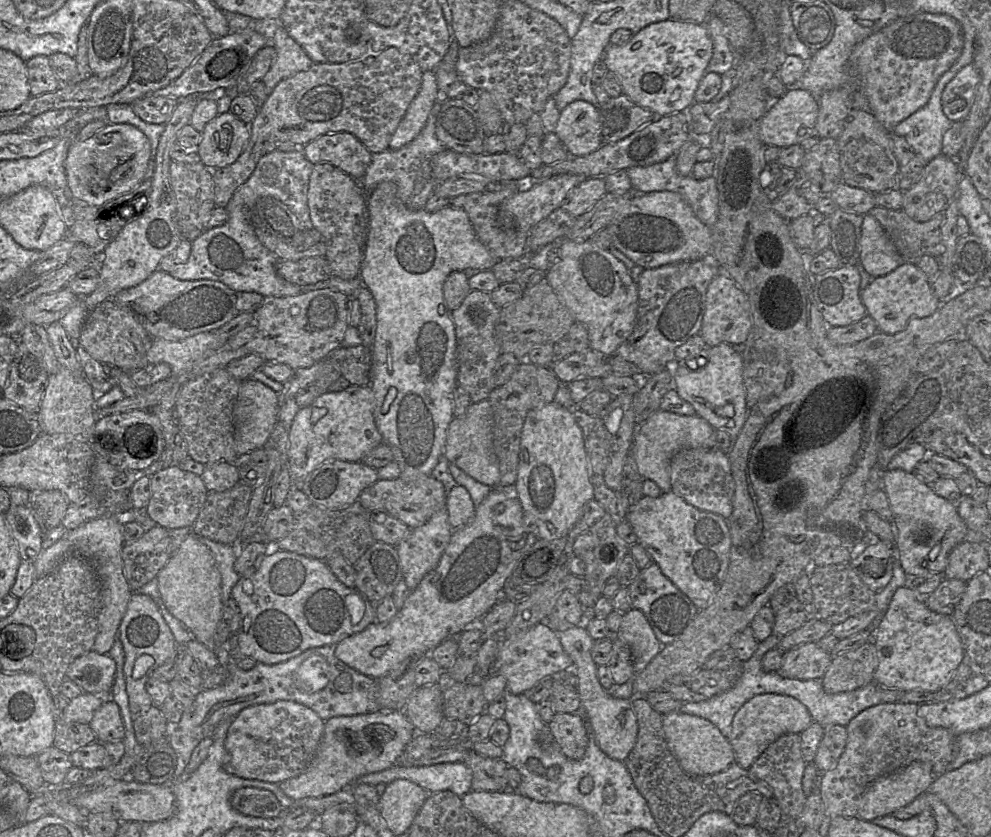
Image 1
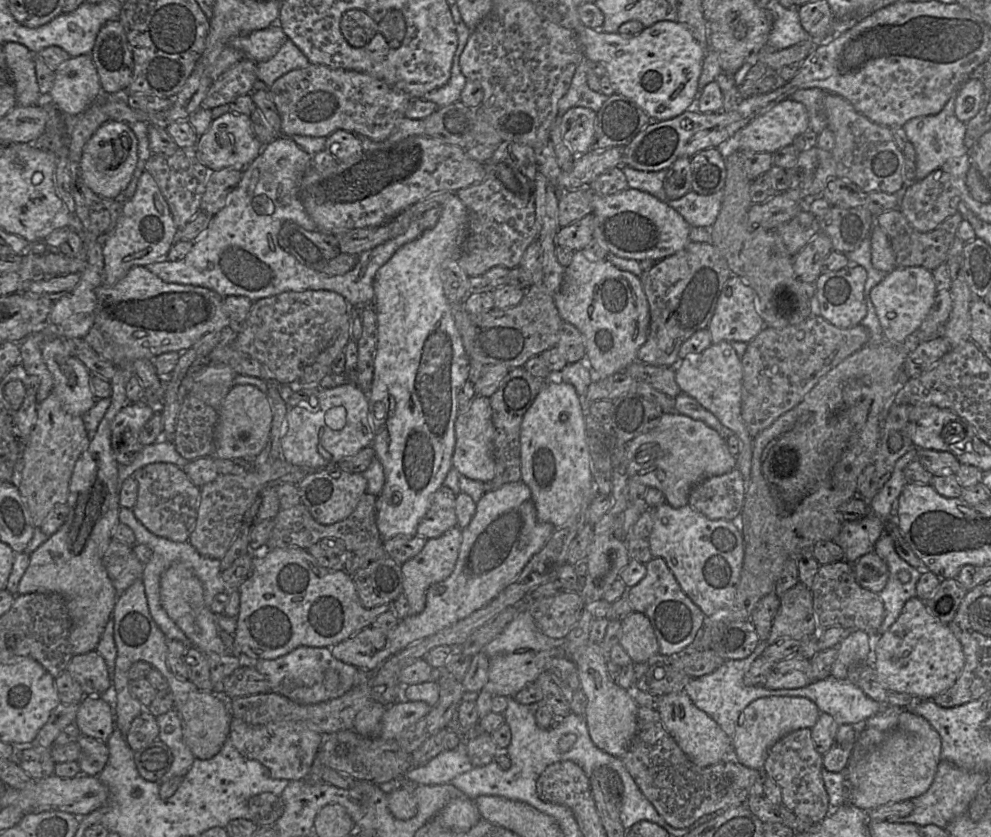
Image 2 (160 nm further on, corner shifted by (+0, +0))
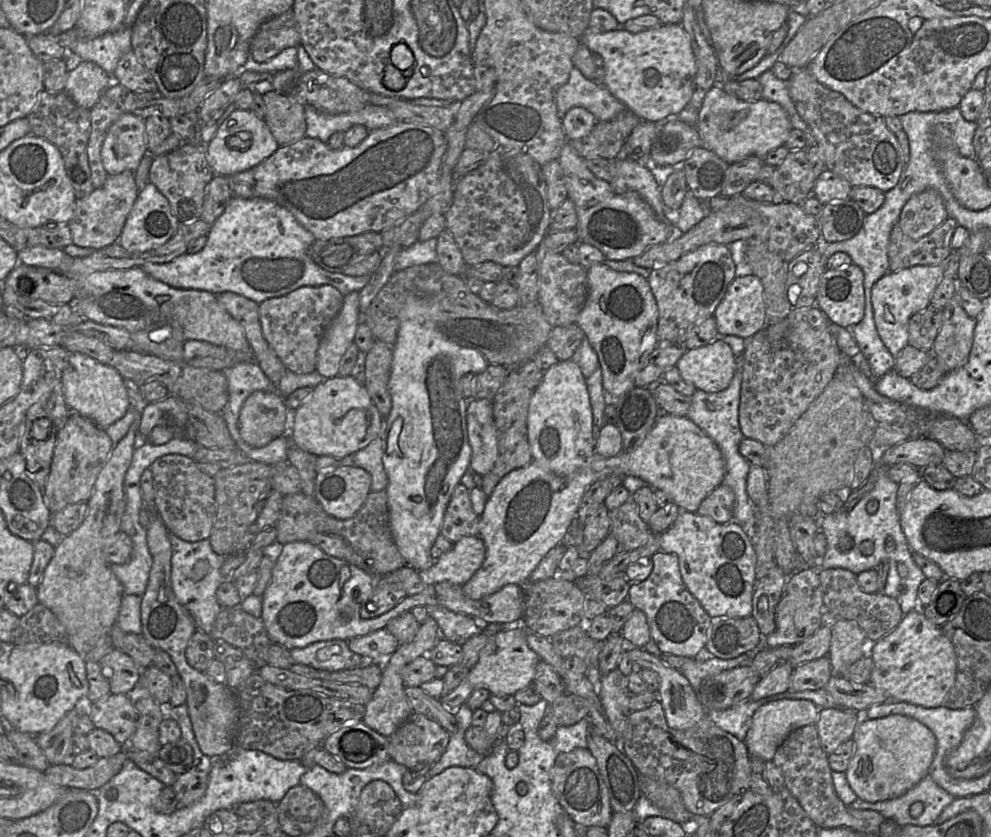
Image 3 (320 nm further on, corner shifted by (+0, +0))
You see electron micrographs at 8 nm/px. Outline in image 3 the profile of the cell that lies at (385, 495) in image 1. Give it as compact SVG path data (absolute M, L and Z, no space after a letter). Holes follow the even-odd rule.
M459 483L445 510L440 535L452 542L464 536L479 536L479 522L480 516L472 508L470 490Z

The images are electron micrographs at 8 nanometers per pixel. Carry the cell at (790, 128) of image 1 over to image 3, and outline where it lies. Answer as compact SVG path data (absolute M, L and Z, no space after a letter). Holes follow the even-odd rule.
M715 85L703 100L696 128L703 146L732 164L751 156L764 159L767 153L785 145L793 127L787 112L780 104L764 98L746 102Z

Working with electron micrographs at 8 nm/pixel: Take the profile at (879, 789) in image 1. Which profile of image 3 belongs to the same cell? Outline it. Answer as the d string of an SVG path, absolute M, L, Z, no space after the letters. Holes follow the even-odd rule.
M900 714L875 719L865 717L852 738L855 751L846 778L857 798L867 802L894 799L914 787L928 775L937 747L936 738L927 726Z

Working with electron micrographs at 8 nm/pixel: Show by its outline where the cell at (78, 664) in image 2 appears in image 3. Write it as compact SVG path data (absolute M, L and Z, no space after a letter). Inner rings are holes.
M112 648L99 660L99 664L111 693L128 694L139 682L141 669L129 655L118 649Z

